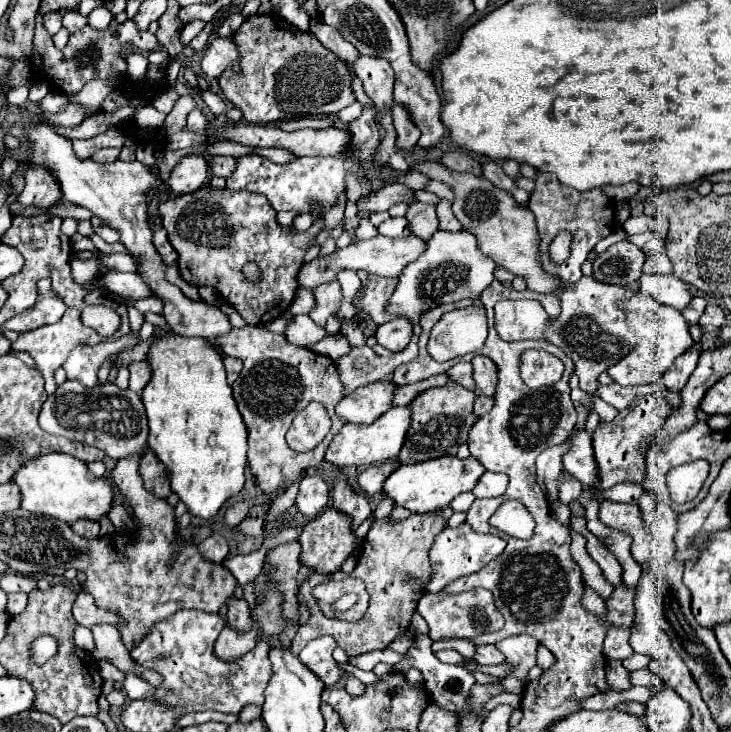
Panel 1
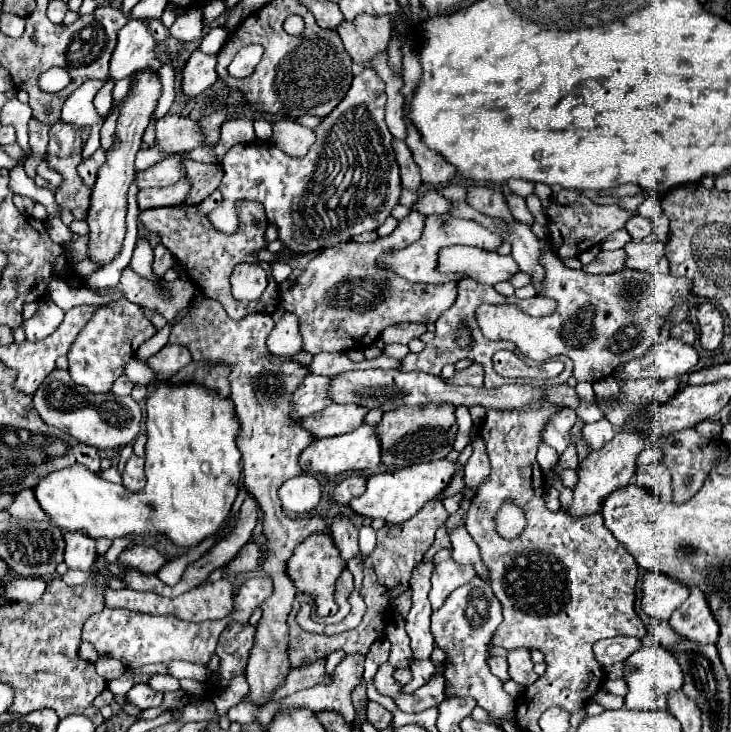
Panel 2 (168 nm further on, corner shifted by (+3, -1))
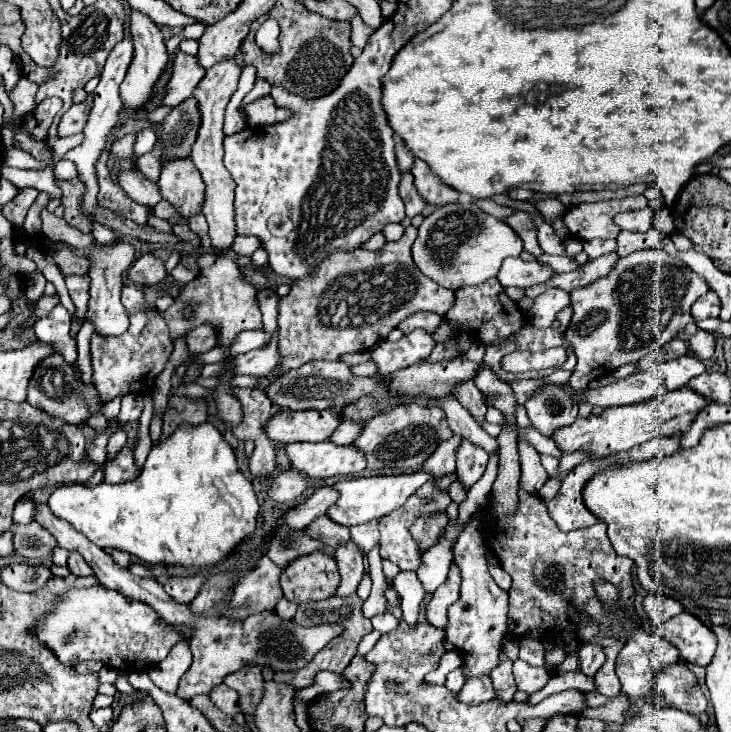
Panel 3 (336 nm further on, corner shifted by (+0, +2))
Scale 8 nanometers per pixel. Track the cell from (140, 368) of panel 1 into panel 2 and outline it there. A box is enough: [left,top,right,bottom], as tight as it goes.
[145,344,191,382]

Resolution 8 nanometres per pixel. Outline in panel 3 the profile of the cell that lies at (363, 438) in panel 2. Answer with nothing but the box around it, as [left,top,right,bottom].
[284,441,366,479]

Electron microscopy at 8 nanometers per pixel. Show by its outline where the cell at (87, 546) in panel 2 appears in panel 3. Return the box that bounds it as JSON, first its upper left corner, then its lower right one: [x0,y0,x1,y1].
[68,553,92,577]

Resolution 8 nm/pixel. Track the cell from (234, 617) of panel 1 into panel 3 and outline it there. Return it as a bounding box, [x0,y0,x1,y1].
[224,667,264,715]

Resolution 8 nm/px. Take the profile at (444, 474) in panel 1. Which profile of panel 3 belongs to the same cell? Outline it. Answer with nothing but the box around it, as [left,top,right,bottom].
[328,471,432,527]

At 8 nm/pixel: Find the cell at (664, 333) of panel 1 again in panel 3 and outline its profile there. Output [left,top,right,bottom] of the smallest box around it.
[658,355,704,391]

